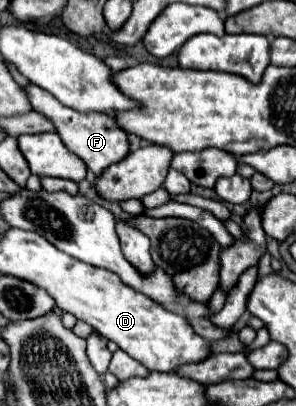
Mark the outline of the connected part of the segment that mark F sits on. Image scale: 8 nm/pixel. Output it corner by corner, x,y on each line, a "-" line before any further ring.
29,84
23,90
29,98
29,104
31,104
33,112
39,112
39,114
43,114
45,118
49,118
53,122
55,132
59,134
63,144
73,154
77,154
87,164
87,168
91,172
99,174
107,166
111,166
111,164
115,164
115,162
119,162
121,158
127,156
127,152
129,152
127,134
115,126
115,120
109,114
95,114
95,112
81,114
77,110
71,110
69,106
63,106
61,102
55,102
55,98
51,98
51,94
47,94
45,90
39,90
39,86

